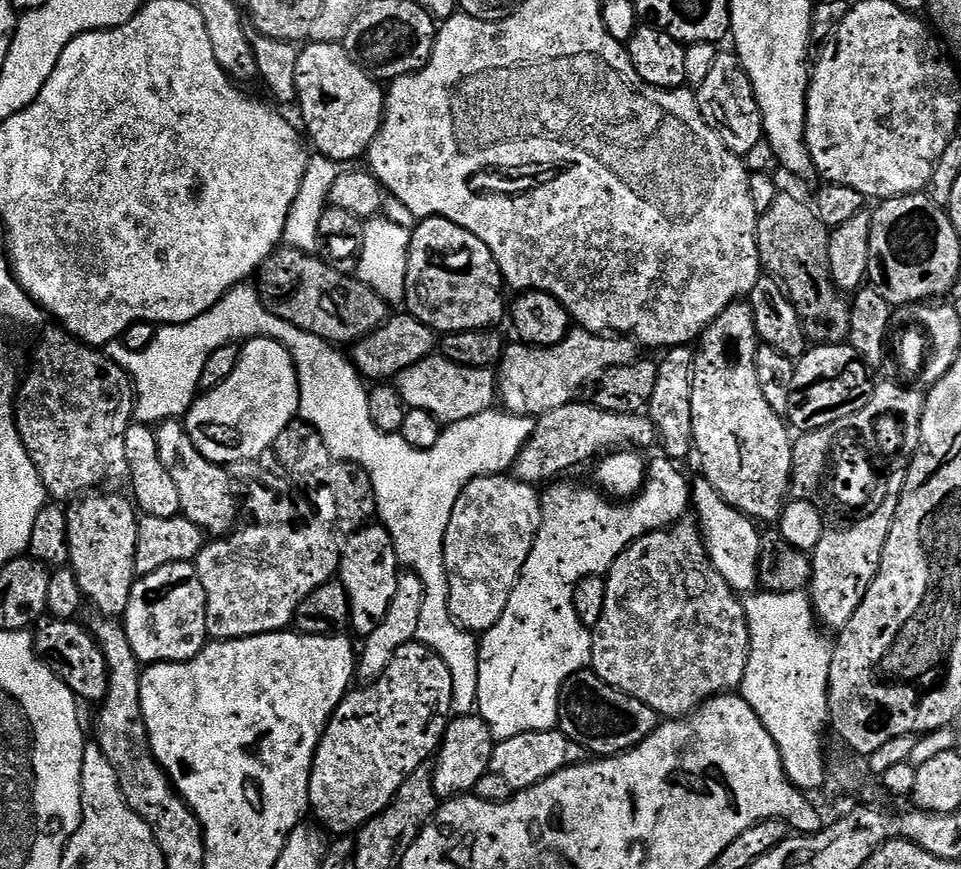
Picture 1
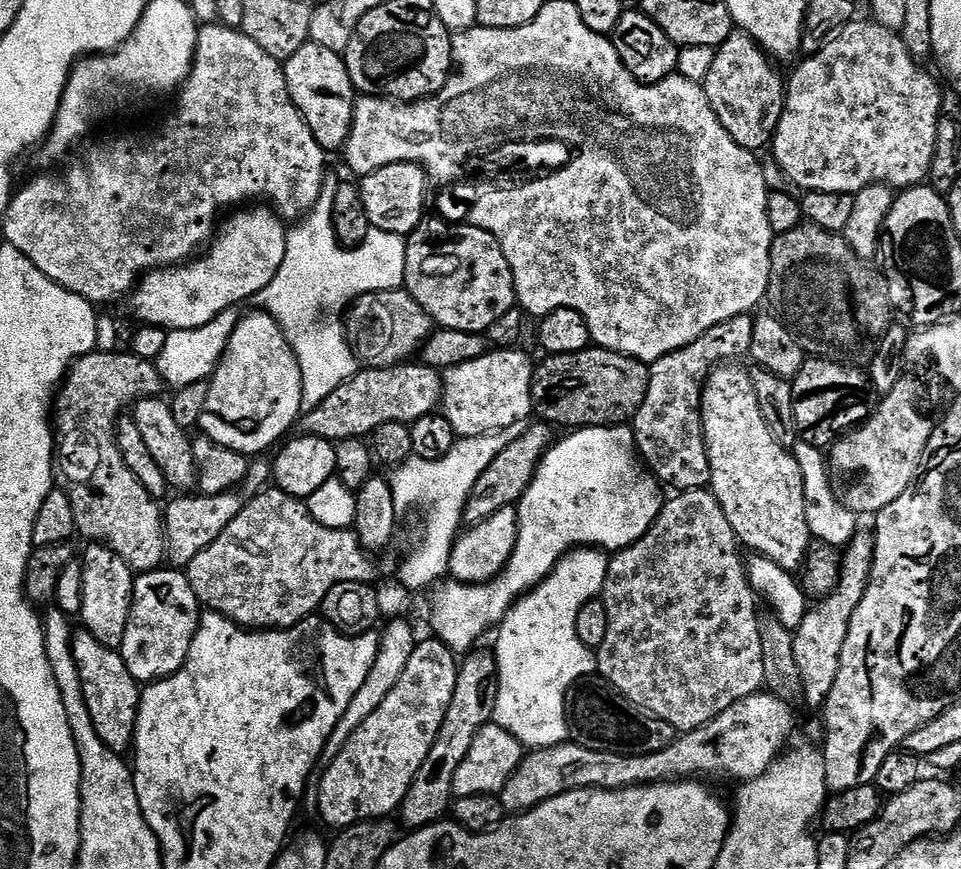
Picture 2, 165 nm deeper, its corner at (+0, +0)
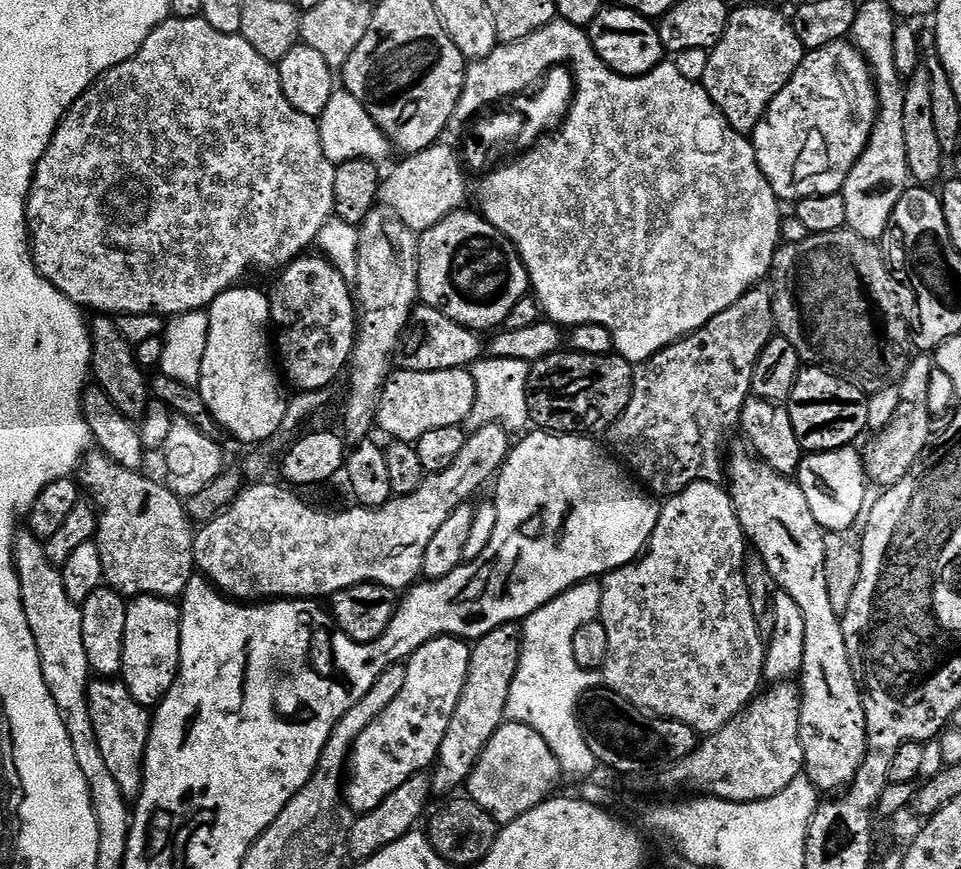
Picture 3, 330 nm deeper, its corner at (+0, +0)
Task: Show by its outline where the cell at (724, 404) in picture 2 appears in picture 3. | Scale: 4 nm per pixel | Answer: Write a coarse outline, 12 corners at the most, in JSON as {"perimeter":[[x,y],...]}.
{"perimeter":[[731,457],[745,537],[805,622],[804,772],[847,789],[864,697],[830,606],[824,537],[795,479]]}

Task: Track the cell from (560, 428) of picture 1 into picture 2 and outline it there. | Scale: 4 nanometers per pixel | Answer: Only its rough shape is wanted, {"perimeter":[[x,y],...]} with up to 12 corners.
{"perimeter":[[529,423],[474,482],[465,525],[520,503],[553,426]]}

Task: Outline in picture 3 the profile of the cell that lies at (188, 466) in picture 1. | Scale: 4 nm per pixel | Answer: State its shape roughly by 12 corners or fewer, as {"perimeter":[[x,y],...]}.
{"perimeter":[[111,315],[90,324],[95,383],[143,421],[150,380]]}

